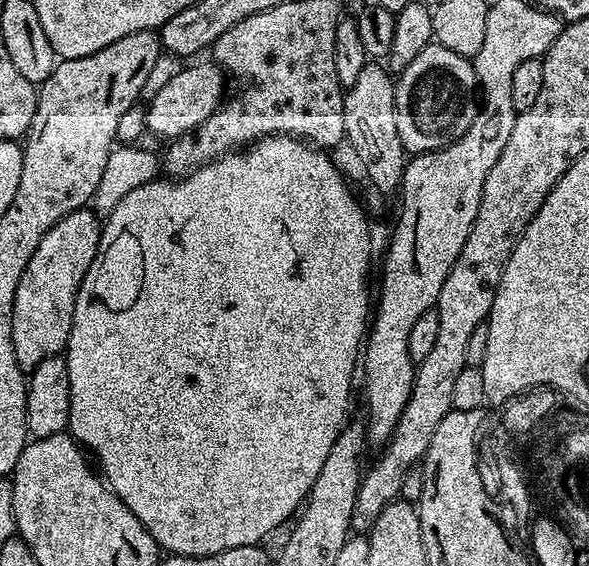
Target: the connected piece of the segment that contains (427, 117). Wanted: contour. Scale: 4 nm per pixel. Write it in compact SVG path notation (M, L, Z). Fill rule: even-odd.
M436 41L396 76L395 125L406 152L413 155L438 151L463 137L478 110L479 84L472 62L459 57L459 53L451 53L451 49L443 49Z

